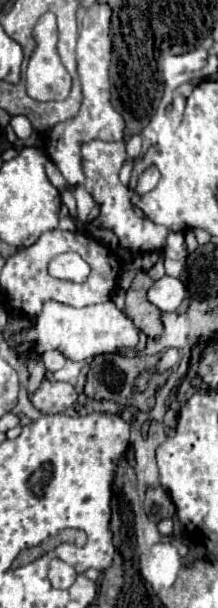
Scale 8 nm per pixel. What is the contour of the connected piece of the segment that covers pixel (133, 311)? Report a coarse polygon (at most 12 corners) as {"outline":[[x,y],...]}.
{"outline":[[139,273],[125,311],[151,339],[163,335],[161,311],[147,301],[153,279]]}

